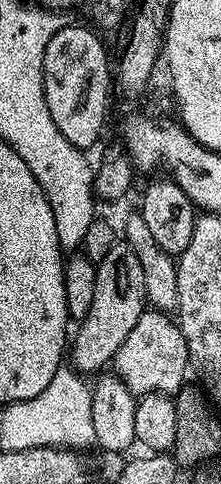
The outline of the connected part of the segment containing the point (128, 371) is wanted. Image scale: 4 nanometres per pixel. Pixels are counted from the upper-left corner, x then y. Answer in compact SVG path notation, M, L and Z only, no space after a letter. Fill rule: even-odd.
M147 308L139 316L135 328L127 332L127 340L123 340L111 366L117 377L123 380L123 384L127 384L127 388L135 396L176 395L186 385L185 370L187 374L191 366L187 340L181 327L168 313Z

